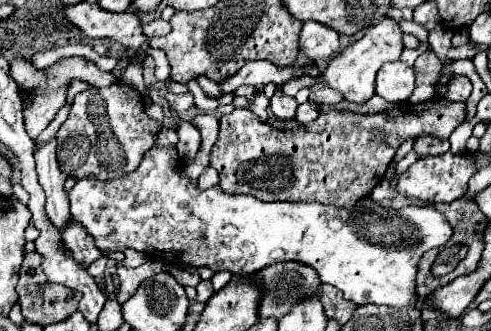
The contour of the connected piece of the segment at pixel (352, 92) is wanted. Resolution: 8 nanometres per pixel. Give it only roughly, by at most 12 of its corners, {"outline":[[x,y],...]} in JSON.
{"outline":[[385,18],[331,60],[319,78],[291,80],[283,92],[323,80],[345,100],[367,102],[375,74],[399,60],[403,32]]}

